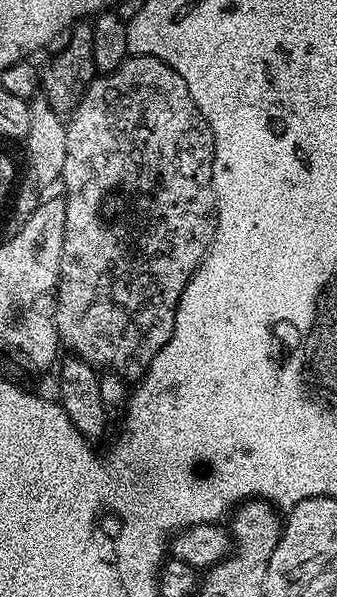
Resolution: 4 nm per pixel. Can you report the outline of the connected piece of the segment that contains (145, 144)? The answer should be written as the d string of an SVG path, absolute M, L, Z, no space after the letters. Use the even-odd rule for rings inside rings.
M131 55L121 63L121 67L117 67L111 73L96 76L83 98L79 100L79 106L69 114L66 126L65 167L61 178L61 193L65 198L65 243L61 247L59 291L55 294L55 326L64 350L85 359L85 363L94 365L96 370L118 373L120 377L127 379L130 378L130 373L142 374L157 355L157 351L161 351L161 347L169 343L181 295L211 245L217 220L211 166L215 158L215 140L209 123L203 118L203 112L197 107L193 95L189 95L189 87L185 87L185 79L181 79L181 75L173 71L173 67L169 67L156 57ZM107 193L119 193L120 199L123 200L119 217L113 218L112 221L106 221L102 213L103 200L106 199Z

